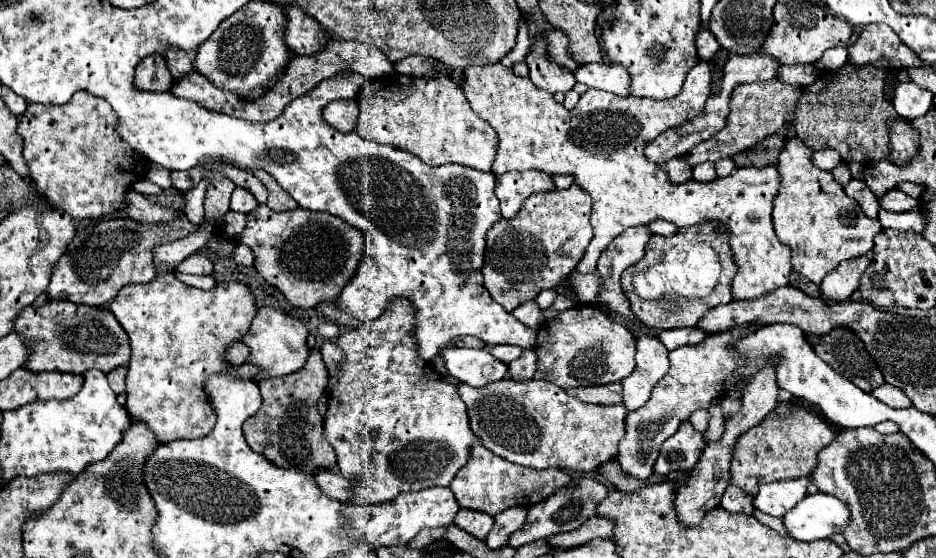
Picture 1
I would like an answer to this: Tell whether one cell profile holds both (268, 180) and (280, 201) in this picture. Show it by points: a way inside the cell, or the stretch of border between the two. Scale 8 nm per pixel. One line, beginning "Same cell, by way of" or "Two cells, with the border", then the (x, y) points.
Same cell, by way of (276, 191)

